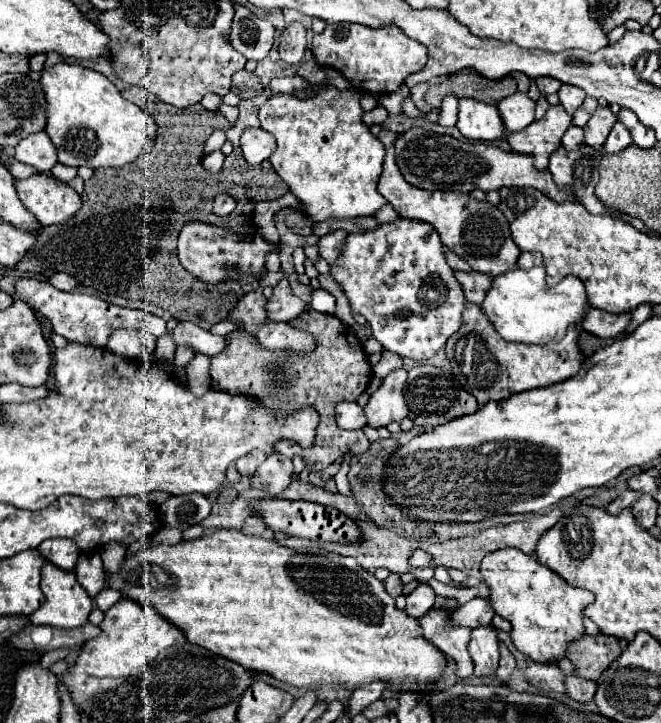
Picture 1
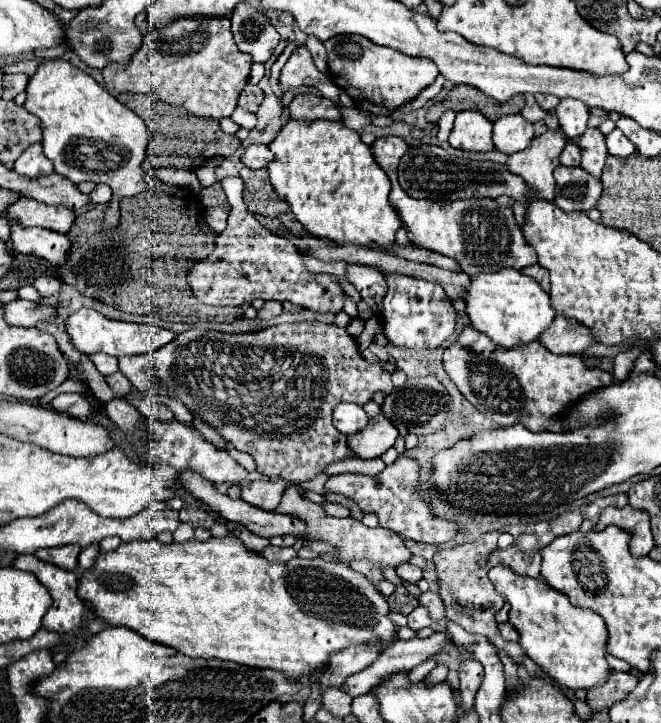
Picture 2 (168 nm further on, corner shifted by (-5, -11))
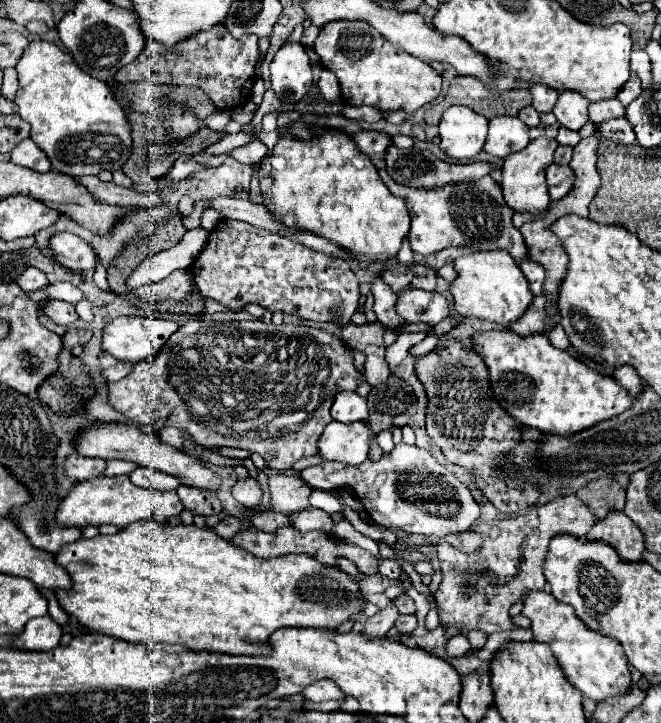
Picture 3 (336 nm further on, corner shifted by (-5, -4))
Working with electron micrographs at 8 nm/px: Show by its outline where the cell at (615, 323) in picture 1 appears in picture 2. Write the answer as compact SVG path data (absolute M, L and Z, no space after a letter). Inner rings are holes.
M557 315L551 327L541 335L539 339L543 345L547 345L553 353L583 353L589 349L597 339L591 335L589 327L583 327L577 319L567 319L563 315Z

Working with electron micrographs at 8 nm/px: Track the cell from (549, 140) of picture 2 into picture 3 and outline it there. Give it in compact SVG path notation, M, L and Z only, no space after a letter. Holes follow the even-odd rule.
M537 138L537 140L529 142L527 148L505 158L501 188L503 188L503 194L505 194L505 202L513 212L539 214L539 212L545 212L551 206L551 198L549 198L547 184L545 184L545 168L553 162L555 148L557 148L555 140Z

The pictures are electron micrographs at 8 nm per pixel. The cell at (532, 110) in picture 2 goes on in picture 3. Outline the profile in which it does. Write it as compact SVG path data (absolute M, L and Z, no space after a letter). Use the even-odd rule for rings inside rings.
M527 106L527 108L523 108L521 112L519 112L519 118L529 126L529 128L533 128L533 126L539 126L539 114L537 114L537 110L533 108L533 106Z

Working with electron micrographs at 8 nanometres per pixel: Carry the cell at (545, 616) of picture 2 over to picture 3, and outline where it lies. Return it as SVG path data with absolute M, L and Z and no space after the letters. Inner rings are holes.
M529 592L523 600L523 616L531 620L531 632L535 642L549 642L563 674L575 688L583 694L593 698L595 702L603 702L607 696L623 696L631 688L631 674L627 670L627 658L623 648L589 628L585 628L579 618L575 616L573 608L555 600L547 592Z

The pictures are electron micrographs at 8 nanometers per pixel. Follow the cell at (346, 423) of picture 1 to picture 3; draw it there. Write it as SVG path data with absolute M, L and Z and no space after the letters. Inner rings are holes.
M337 392L333 406L331 406L331 416L337 422L361 422L367 418L367 400L361 398L357 392Z

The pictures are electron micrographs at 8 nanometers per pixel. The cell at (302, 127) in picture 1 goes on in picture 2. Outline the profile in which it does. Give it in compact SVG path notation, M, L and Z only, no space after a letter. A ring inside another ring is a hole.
M289 119L269 143L271 153L275 153L275 161L271 161L269 179L279 193L291 205L297 221L315 237L331 239L337 243L357 243L367 245L375 241L377 245L391 245L395 241L395 231L401 227L399 215L387 201L391 181L385 171L375 163L375 155L371 155L371 147L361 141L361 135L353 129L347 129L337 121L297 121Z

